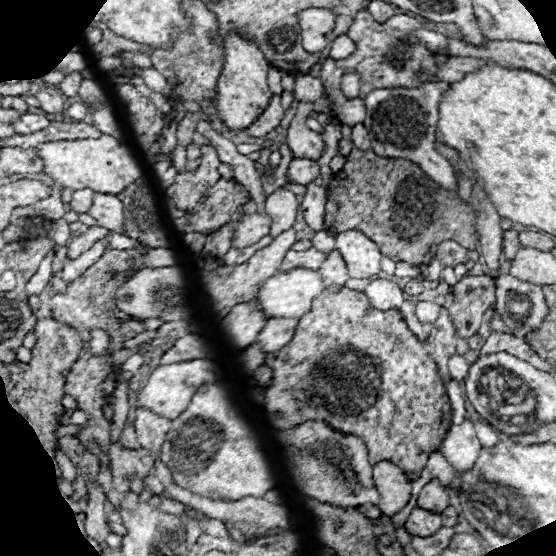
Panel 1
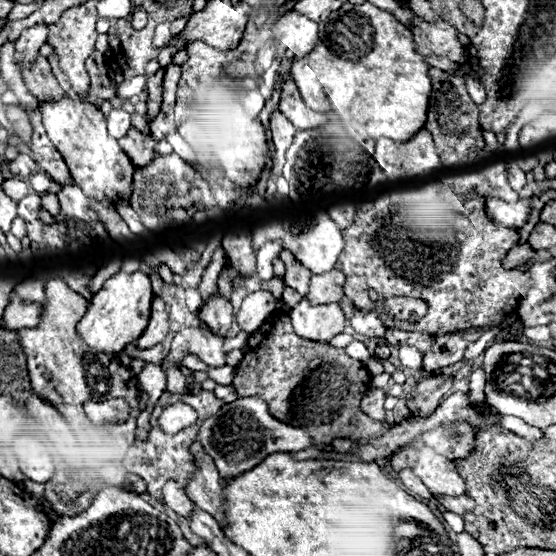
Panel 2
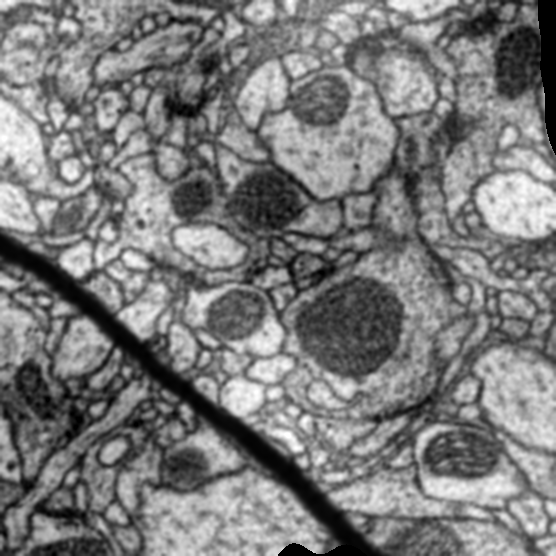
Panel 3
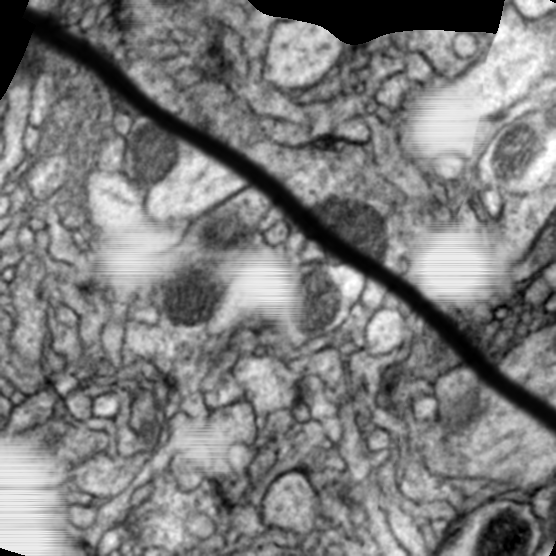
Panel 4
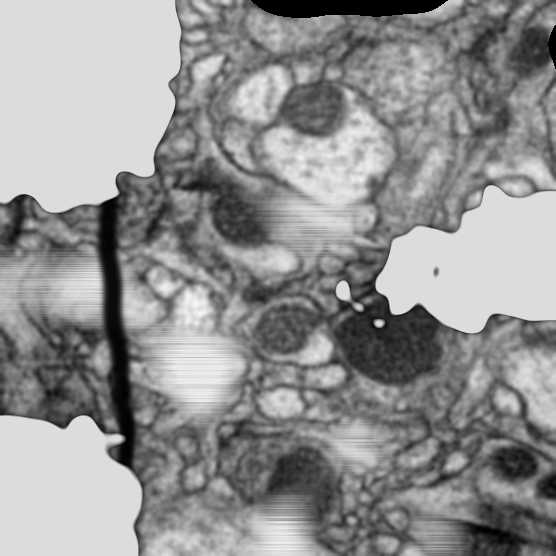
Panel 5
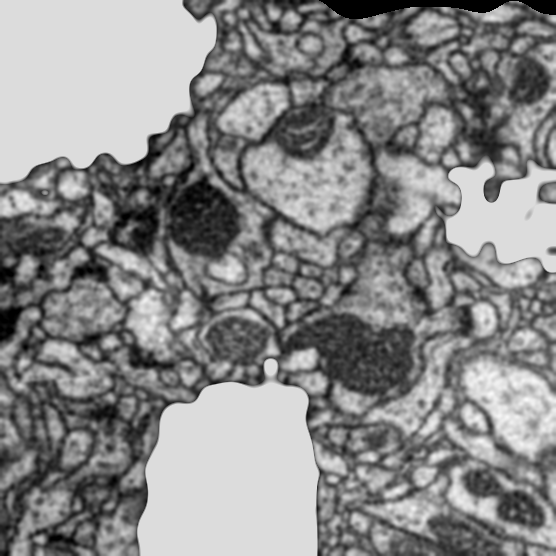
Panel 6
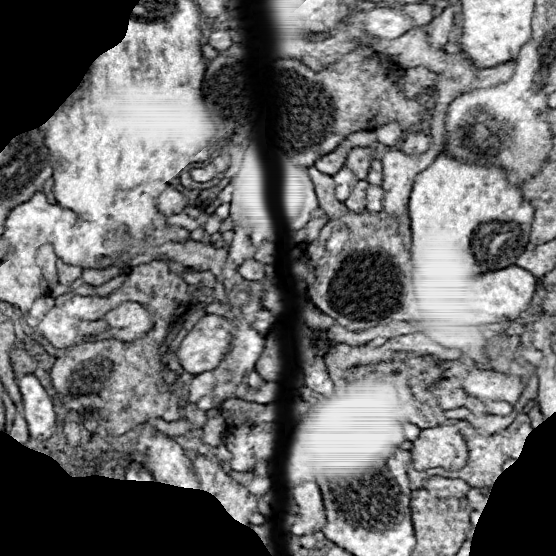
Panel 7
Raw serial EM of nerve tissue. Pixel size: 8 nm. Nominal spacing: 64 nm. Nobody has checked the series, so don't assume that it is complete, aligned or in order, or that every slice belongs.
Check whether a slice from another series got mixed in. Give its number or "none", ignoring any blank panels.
none

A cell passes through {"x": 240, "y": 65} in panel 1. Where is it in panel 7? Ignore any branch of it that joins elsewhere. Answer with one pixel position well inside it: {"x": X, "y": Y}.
{"x": 202, "y": 348}

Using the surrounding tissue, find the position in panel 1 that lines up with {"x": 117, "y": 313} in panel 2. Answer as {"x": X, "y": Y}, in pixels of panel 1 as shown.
{"x": 239, "y": 90}

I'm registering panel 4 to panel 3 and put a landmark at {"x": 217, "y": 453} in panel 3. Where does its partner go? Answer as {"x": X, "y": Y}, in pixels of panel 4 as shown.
{"x": 466, "y": 377}

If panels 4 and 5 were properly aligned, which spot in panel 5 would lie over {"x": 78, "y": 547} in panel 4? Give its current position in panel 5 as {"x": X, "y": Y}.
{"x": 11, "y": 215}

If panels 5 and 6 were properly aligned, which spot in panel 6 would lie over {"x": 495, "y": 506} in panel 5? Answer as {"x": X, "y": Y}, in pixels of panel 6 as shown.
{"x": 457, "y": 525}

